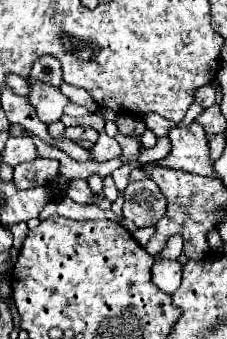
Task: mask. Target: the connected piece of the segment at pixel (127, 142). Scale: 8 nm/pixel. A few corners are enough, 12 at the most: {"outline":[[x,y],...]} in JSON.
{"outline":[[116,135],[124,165],[140,163],[138,135]]}

